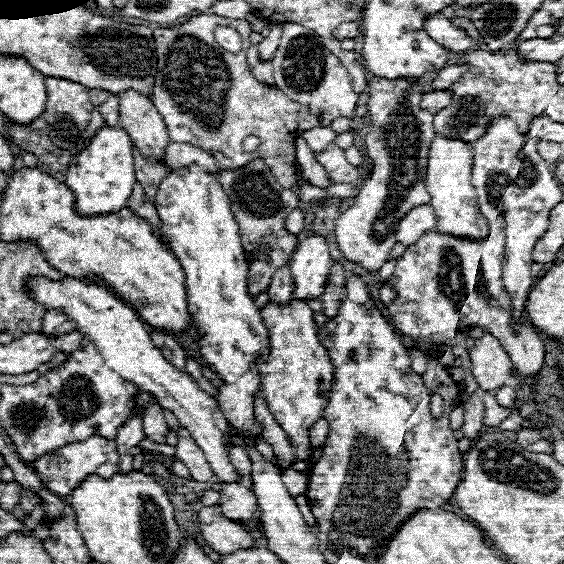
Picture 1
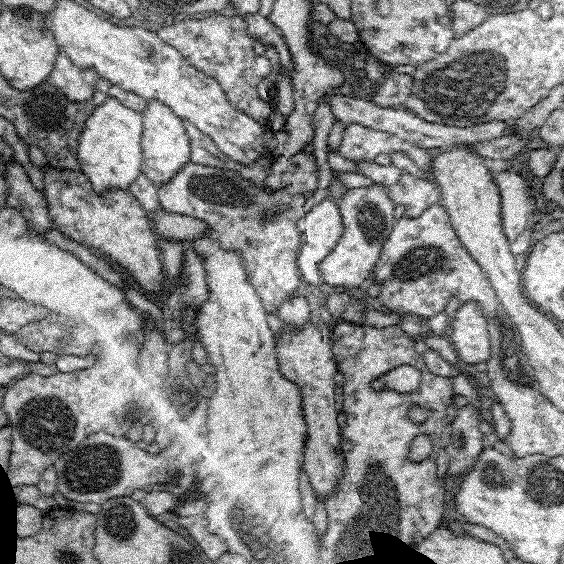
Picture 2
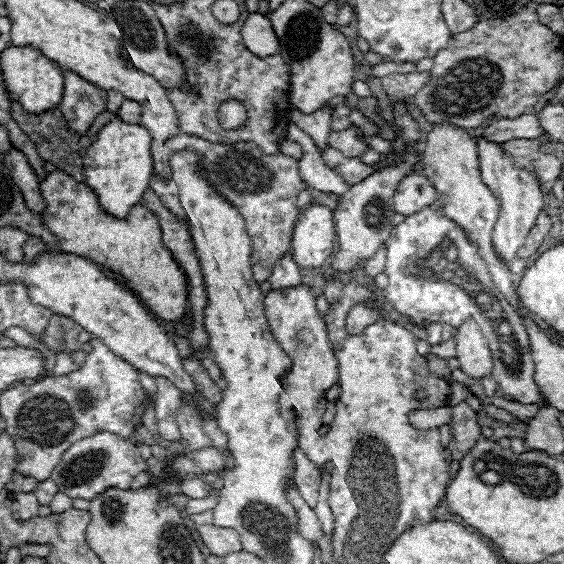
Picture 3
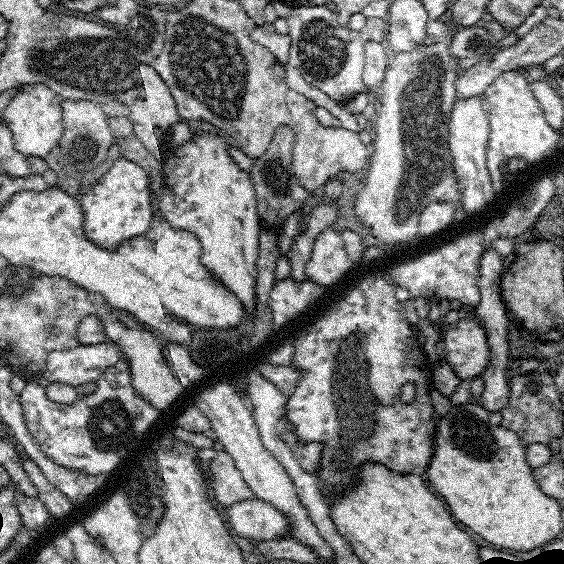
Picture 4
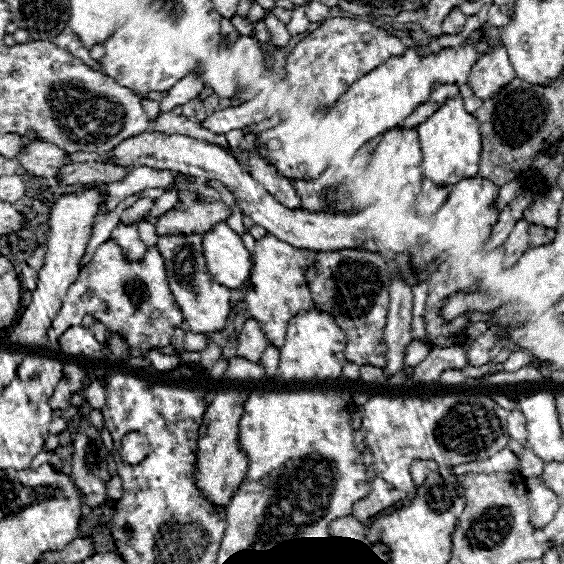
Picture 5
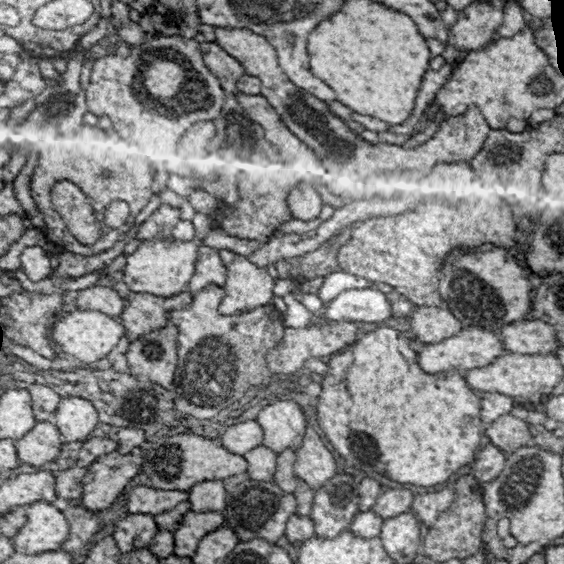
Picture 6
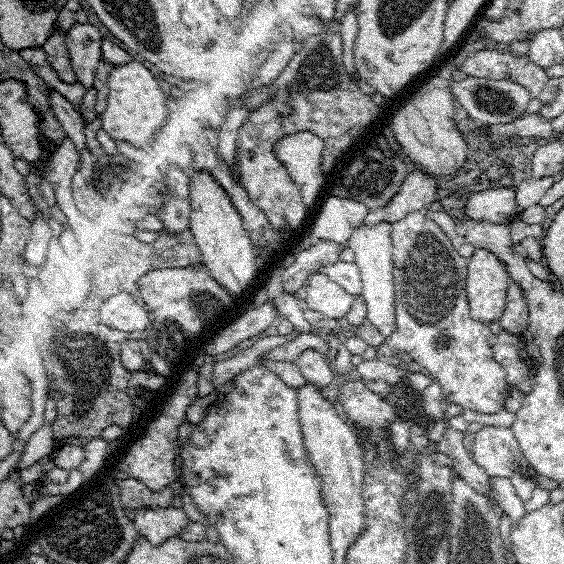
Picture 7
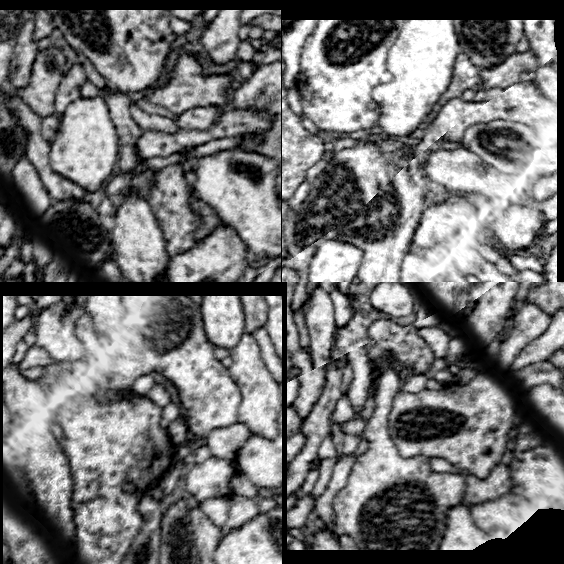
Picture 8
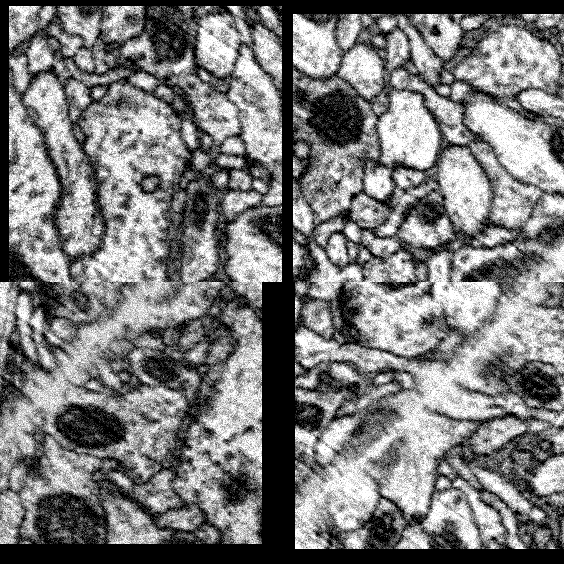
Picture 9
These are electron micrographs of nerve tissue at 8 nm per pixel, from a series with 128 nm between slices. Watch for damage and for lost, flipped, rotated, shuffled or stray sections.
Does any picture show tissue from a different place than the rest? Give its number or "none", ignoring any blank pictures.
6

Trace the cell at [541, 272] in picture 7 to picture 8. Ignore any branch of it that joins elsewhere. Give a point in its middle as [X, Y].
[528, 277]

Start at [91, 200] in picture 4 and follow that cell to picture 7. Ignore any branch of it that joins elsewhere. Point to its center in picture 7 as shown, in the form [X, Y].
[136, 105]

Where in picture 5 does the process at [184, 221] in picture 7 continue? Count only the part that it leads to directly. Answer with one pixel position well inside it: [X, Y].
[398, 330]

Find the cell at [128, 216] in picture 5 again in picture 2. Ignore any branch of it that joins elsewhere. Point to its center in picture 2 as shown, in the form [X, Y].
[390, 175]

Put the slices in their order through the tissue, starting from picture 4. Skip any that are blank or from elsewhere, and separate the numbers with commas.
4, 1, 3, 2, 5, 9, 8, 7

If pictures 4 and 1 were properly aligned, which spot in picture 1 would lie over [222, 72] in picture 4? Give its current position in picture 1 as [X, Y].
[207, 87]

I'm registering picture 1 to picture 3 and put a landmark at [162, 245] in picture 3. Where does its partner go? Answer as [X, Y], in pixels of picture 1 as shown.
[148, 242]

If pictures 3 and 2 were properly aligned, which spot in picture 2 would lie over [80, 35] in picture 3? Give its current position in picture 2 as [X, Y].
[70, 26]

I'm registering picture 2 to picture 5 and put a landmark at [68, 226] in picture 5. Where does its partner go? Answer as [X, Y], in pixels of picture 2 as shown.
[481, 199]

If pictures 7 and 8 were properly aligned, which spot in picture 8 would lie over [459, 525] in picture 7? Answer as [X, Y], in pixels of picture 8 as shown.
[170, 561]

